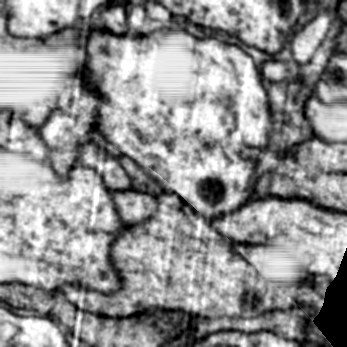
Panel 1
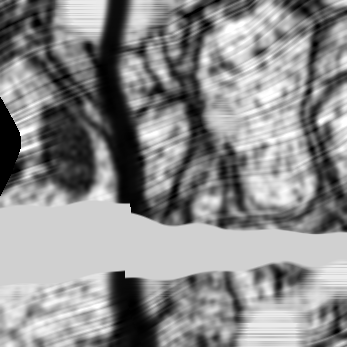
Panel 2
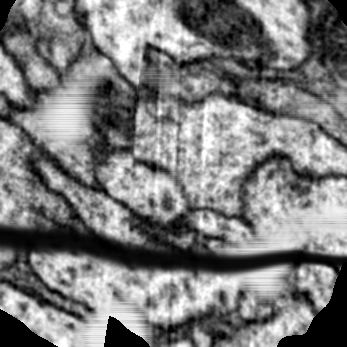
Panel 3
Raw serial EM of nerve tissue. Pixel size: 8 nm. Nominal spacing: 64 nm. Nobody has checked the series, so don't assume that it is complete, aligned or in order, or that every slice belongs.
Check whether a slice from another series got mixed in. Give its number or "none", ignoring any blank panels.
none

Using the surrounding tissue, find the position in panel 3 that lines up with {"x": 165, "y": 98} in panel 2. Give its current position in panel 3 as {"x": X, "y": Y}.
{"x": 171, "y": 201}

